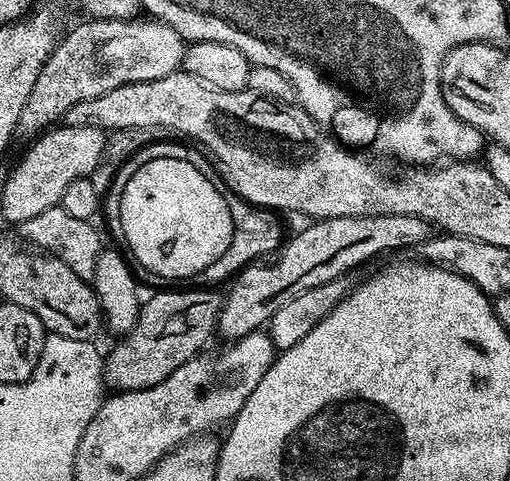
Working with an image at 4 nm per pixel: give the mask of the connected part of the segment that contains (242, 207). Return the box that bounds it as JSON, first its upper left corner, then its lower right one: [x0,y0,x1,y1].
[115,142,283,288]

